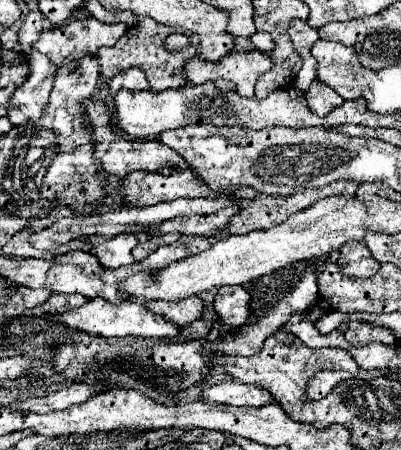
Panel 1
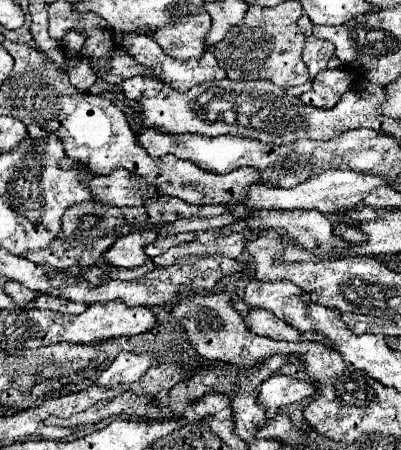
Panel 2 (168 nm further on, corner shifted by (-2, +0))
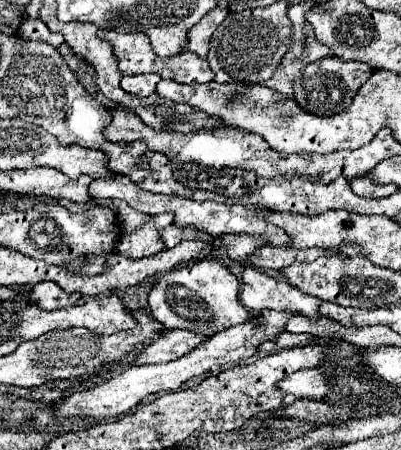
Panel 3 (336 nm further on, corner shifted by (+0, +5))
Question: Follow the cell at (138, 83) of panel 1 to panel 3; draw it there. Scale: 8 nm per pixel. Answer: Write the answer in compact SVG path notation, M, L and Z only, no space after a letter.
M156 73L128 75L128 77L122 77L122 89L124 89L126 93L138 95L138 97L148 97L150 93L156 91L158 81L160 81L160 75L156 75Z

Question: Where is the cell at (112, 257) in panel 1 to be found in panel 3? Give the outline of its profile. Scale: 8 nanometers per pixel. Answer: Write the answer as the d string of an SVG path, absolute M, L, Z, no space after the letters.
M172 213L166 215L154 215L150 217L148 223L144 223L140 229L136 229L130 235L124 235L116 249L120 255L130 257L130 259L140 259L140 257L150 257L156 255L164 249L164 241L160 237L160 231L172 223Z

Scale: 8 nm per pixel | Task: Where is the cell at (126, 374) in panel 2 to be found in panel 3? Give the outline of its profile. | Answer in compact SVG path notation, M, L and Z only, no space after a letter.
M168 331L164 337L156 339L152 345L148 345L146 351L142 351L136 357L136 365L146 363L168 363L172 359L178 359L180 355L186 355L192 351L192 347L198 347L204 343L204 339L210 339L208 335L196 335L192 331Z

